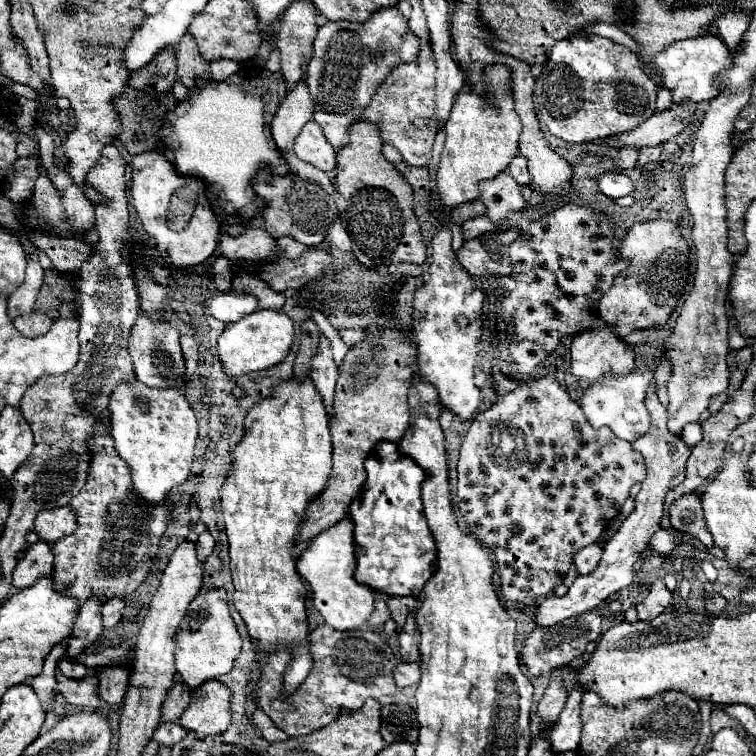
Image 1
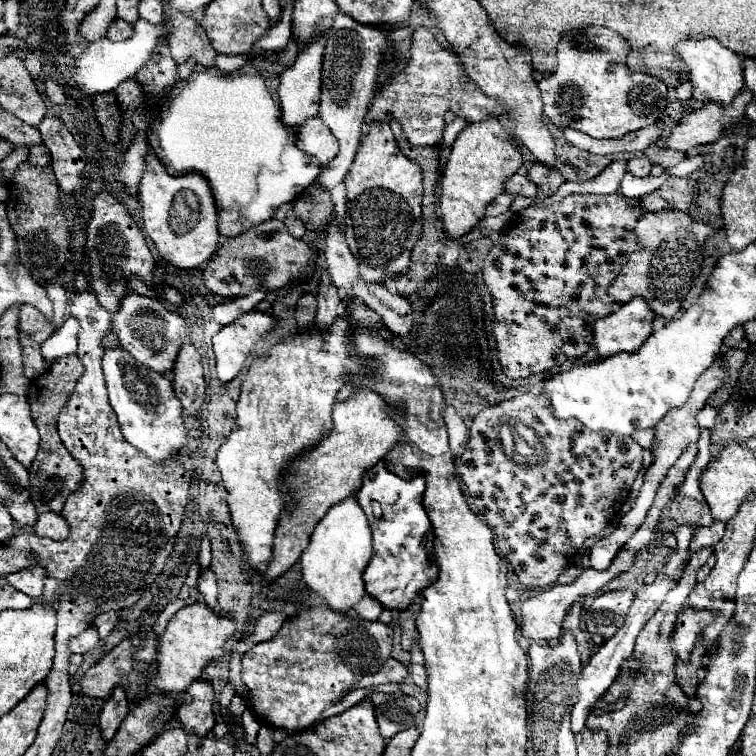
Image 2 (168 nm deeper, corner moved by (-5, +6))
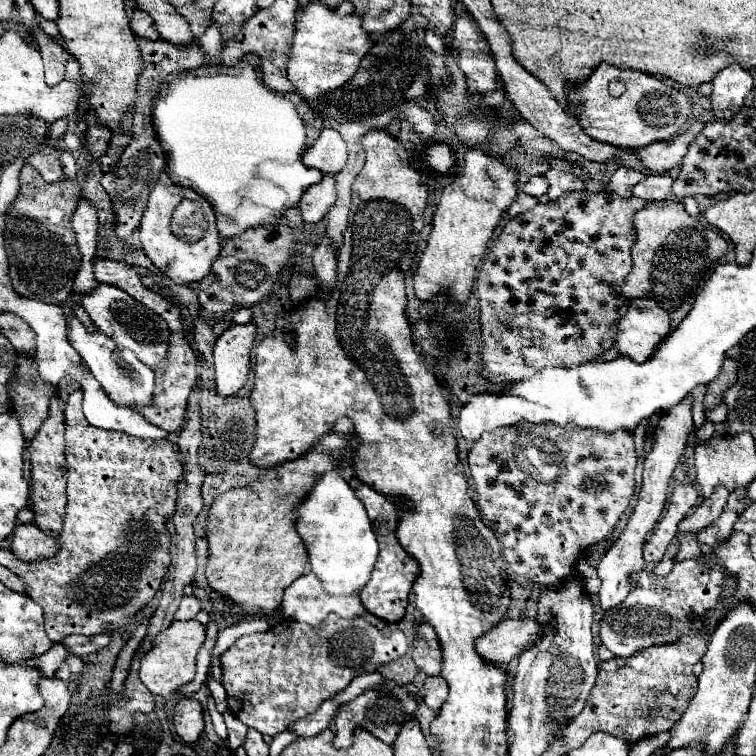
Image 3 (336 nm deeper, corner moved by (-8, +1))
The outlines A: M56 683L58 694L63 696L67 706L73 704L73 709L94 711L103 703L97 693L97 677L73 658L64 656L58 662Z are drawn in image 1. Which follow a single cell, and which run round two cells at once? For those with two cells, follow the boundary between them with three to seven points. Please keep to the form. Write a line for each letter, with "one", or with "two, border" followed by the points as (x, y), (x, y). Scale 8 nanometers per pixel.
A: two, border (58, 672), (62, 672), (73, 679), (81, 678), (89, 673)

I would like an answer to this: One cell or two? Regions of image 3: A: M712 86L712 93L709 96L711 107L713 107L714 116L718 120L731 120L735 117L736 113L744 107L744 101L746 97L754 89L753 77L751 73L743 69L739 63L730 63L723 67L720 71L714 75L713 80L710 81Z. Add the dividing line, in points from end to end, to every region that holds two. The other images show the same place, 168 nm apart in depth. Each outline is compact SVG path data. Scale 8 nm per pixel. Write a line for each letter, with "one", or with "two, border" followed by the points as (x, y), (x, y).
A: one

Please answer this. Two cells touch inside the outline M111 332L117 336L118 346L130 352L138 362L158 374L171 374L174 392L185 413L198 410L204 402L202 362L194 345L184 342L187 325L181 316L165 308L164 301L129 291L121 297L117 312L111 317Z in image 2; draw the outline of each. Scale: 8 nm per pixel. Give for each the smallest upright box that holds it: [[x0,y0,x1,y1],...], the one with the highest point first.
[[111,291,187,376],[171,343,204,413]]

